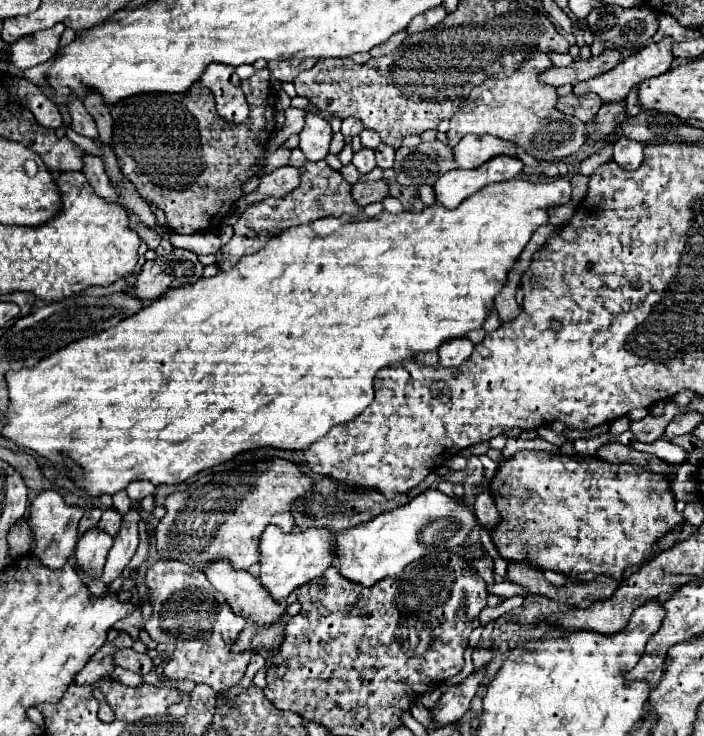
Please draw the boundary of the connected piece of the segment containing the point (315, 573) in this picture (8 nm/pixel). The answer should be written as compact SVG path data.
M267 526L259 538L259 582L275 602L285 600L295 588L319 578L331 566L331 540L329 530L305 530L283 534L277 526Z

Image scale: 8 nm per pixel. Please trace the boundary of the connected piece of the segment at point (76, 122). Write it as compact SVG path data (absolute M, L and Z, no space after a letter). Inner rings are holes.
M71 96L69 114L71 114L71 120L73 120L73 126L71 126L71 128L73 128L77 134L87 136L87 138L93 138L93 140L99 138L99 132L97 132L97 126L95 126L93 116L85 110L83 102L79 102L75 96Z

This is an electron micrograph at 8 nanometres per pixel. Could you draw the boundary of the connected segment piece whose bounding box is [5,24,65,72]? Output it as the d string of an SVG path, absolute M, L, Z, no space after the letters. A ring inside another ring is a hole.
M55 24L49 30L36 32L31 38L21 38L19 42L5 46L9 64L23 72L51 60L53 54L59 50L59 38L63 30L65 30L63 24Z

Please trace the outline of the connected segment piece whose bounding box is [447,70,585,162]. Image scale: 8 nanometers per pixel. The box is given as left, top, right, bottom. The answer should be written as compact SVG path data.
M517 70L513 76L501 80L493 78L475 86L467 102L463 102L449 120L449 146L455 148L465 134L493 134L497 138L515 142L527 154L539 158L541 162L559 162L575 154L585 142L583 122L555 110L557 92L553 86L539 84L541 72L543 70Z

